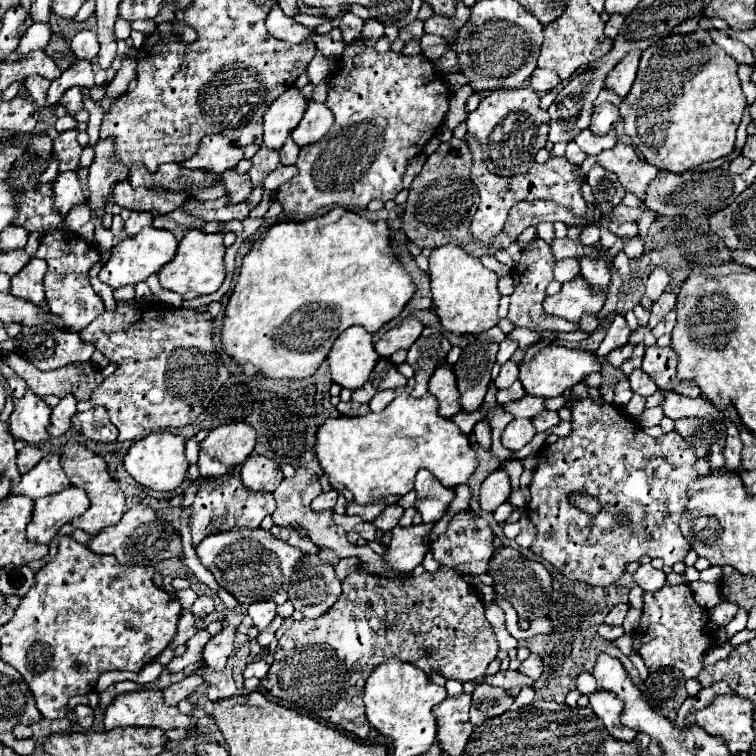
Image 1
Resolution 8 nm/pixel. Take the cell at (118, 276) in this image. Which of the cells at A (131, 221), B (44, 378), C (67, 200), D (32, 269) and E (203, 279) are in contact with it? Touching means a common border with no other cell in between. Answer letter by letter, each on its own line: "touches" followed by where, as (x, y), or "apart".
A: touches (141, 229)
B: apart
C: apart
D: apart
E: touches (172, 259)

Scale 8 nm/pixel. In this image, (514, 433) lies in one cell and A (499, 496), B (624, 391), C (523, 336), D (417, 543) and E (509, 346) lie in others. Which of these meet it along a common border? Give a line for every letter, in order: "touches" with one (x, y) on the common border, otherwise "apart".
A: apart
B: apart
C: apart
D: apart
E: apart

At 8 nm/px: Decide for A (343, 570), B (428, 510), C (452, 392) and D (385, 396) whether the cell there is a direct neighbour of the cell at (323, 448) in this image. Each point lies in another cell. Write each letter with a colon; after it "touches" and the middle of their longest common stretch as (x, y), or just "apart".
A: apart
B: touches (434, 476)
C: touches (438, 406)
D: touches (390, 403)

